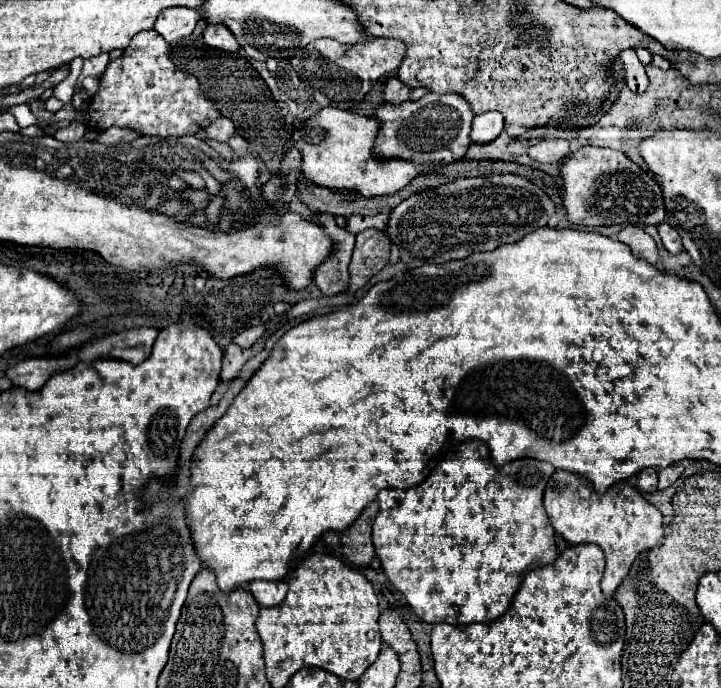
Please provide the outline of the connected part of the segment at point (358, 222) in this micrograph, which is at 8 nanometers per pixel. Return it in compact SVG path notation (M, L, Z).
M377 214L377 216L349 216L347 218L347 226L349 226L349 232L351 234L357 234L365 228L379 228L383 230L385 228L385 216L387 214Z

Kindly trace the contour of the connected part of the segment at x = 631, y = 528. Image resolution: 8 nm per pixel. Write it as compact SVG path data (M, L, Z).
M555 470L545 488L545 510L557 534L561 534L569 544L597 544L605 552L607 566L601 580L601 590L611 598L623 578L629 574L631 564L639 552L661 544L663 518L655 506L649 506L637 488L621 482L609 488L605 494L597 494L591 486L585 486L583 478L575 472Z

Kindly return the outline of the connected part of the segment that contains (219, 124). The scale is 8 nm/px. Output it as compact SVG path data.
M221 116L213 124L209 124L209 128L205 130L205 134L207 134L207 138L213 138L217 142L229 142L229 138L233 134L237 134L237 130L235 130L235 126L233 126L233 122L229 118Z

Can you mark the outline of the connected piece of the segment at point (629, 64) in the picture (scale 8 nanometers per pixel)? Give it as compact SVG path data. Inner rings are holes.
M623 50L619 60L623 62L625 66L625 82L627 86L633 90L633 92L643 92L649 84L647 76L645 76L645 70L643 70L643 64L639 62L637 54L633 50Z

